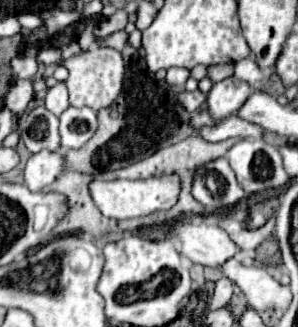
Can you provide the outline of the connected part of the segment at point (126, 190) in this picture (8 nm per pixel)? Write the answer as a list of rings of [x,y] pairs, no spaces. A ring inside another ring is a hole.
[[[176,175],[168,177],[150,177],[146,181],[128,181],[128,179],[114,179],[114,181],[98,181],[92,179],[90,185],[90,197],[94,205],[100,209],[104,217],[112,219],[132,219],[132,217],[144,217],[160,209],[170,209],[180,191],[180,179]]]

